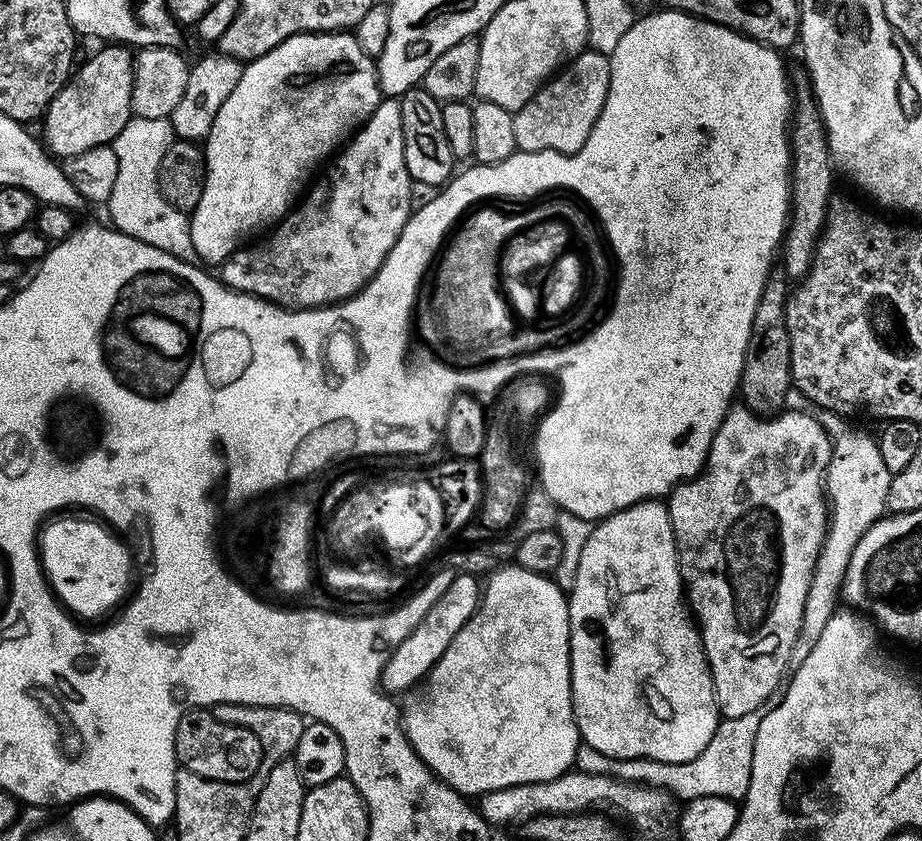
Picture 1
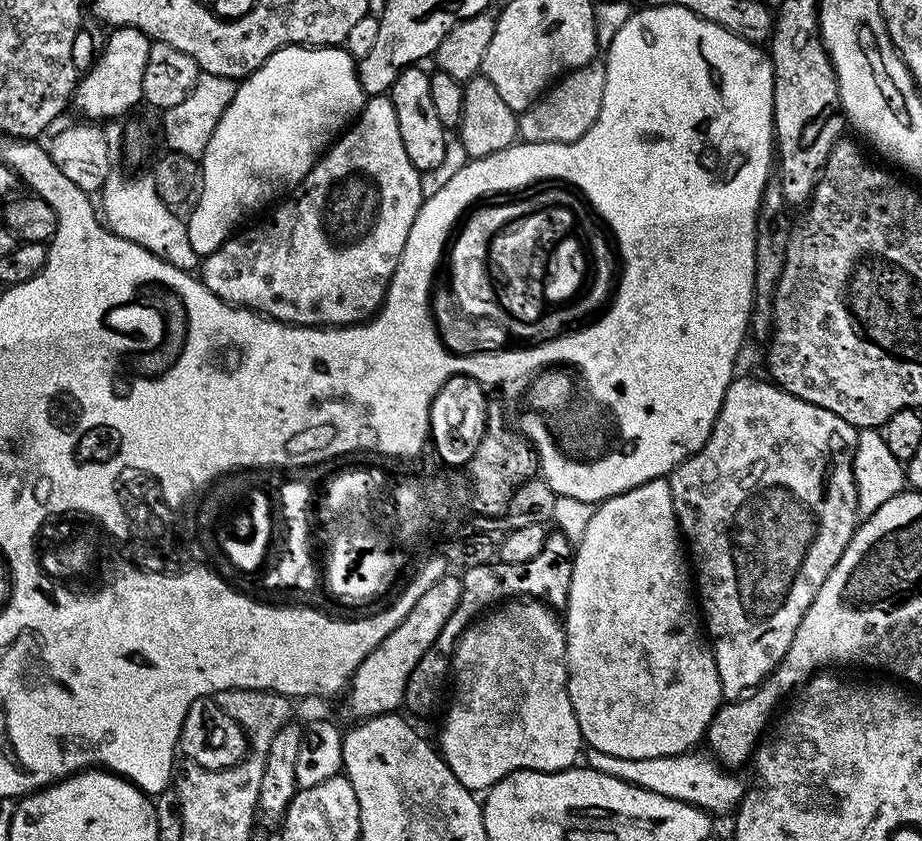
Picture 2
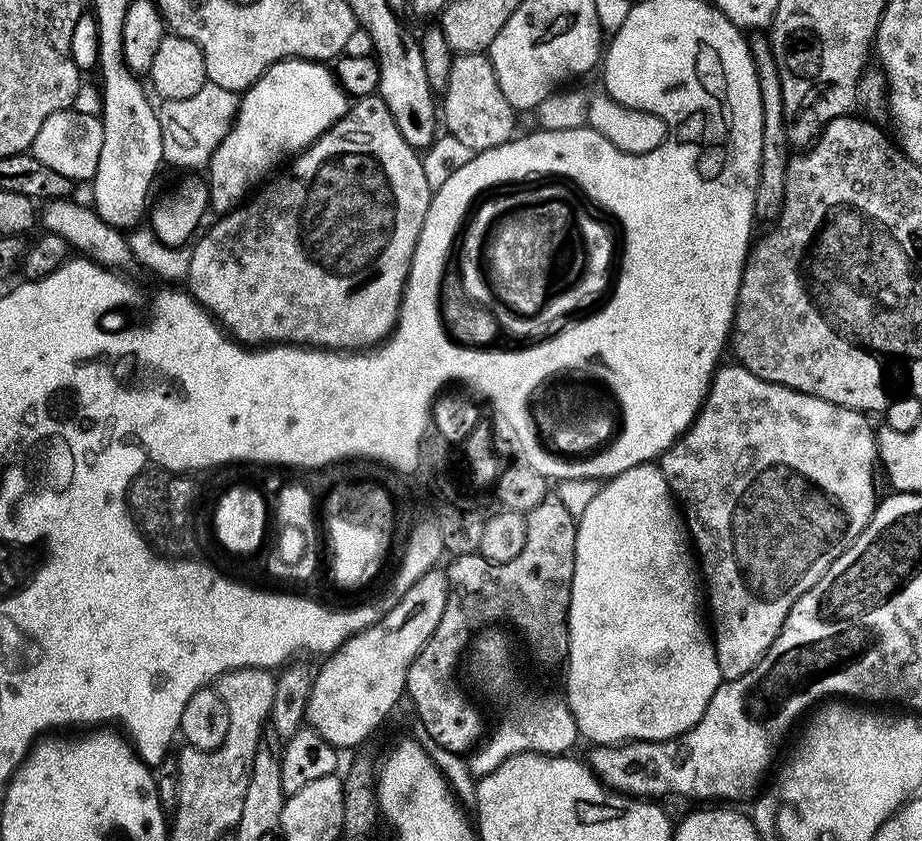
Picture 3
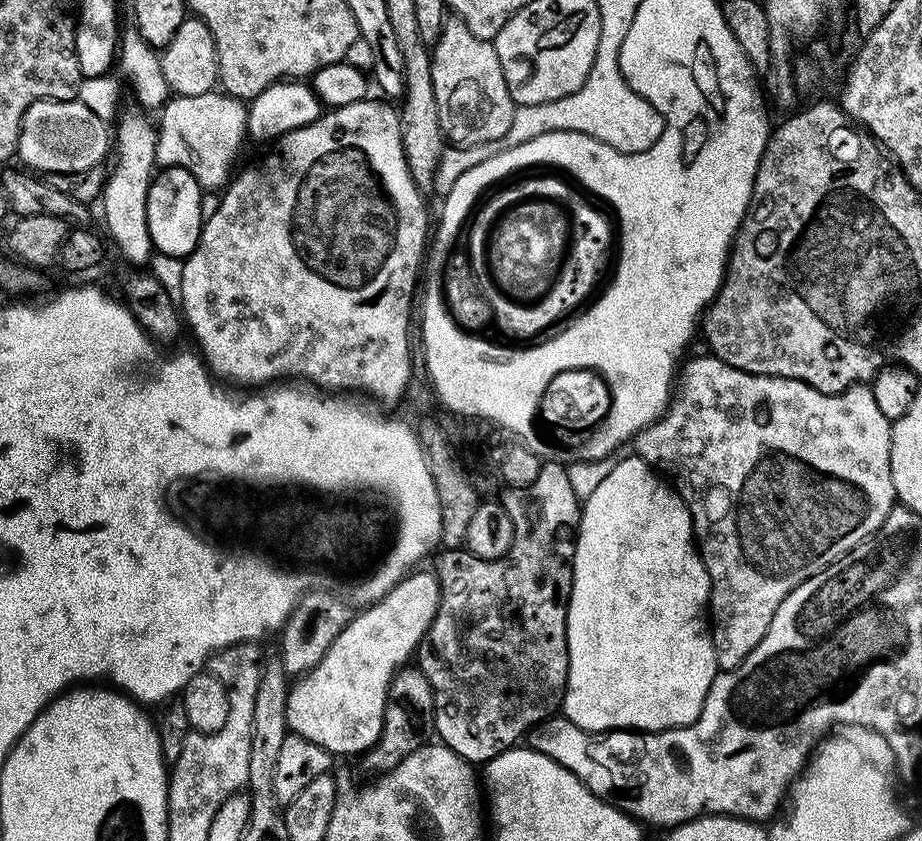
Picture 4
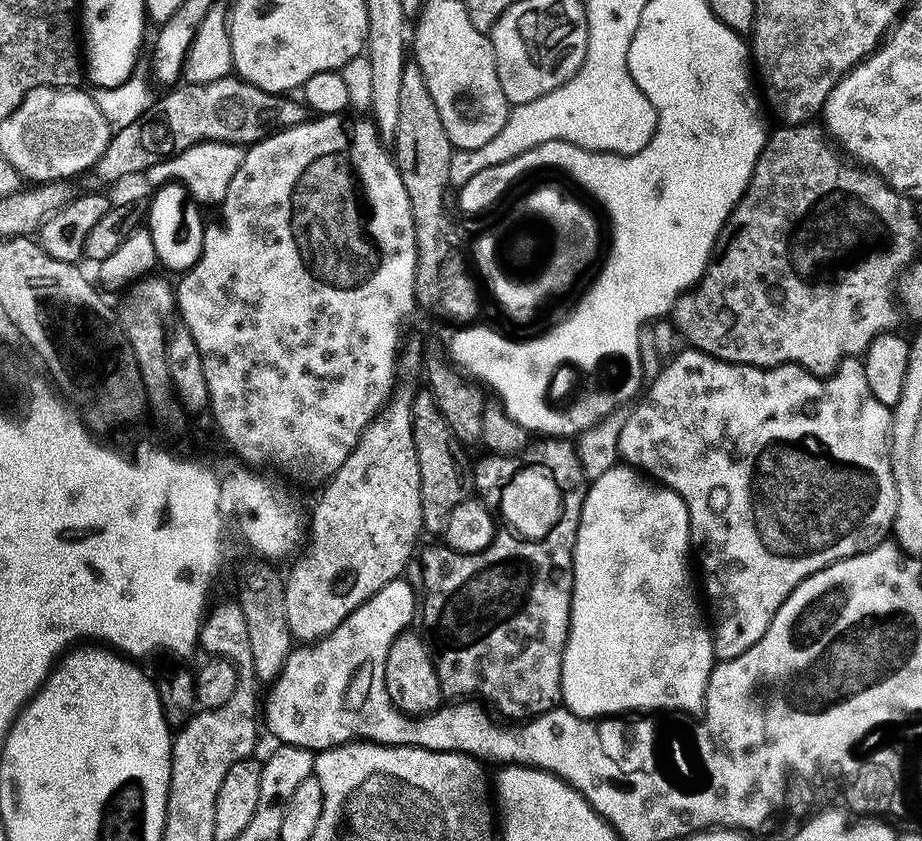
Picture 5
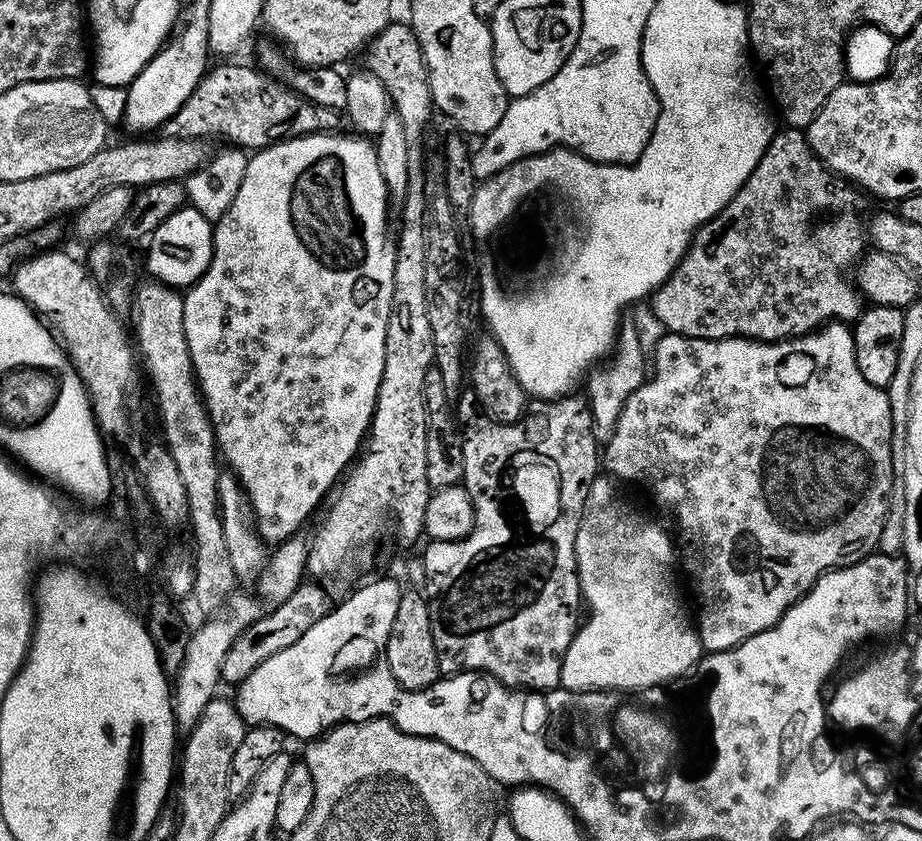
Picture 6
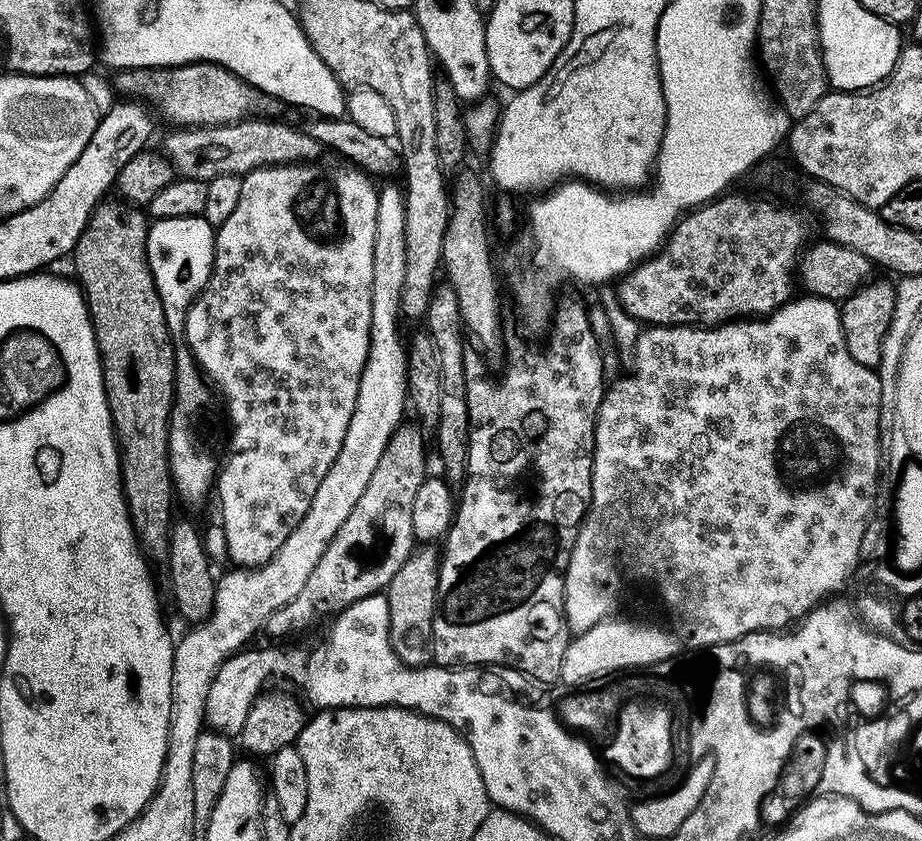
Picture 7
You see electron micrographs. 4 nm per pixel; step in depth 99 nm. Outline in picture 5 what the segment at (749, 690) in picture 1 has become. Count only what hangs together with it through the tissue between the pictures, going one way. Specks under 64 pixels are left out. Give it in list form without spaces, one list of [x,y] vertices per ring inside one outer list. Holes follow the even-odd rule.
[[[684,346],[672,361],[669,359],[665,363],[647,388],[635,401],[636,409],[632,408],[628,413],[621,437],[618,438],[619,455],[623,463],[647,474],[665,488],[674,490],[686,502],[694,556],[695,559],[696,556],[700,559],[700,568],[704,571],[702,592],[710,613],[712,654],[717,661],[733,660],[738,658],[738,654],[750,650],[750,646],[754,646],[754,642],[758,642],[758,638],[766,634],[782,602],[786,602],[788,595],[805,578],[834,562],[865,552],[867,548],[881,543],[887,537],[884,535],[892,532],[898,506],[898,490],[892,473],[892,409],[878,402],[874,394],[870,394],[870,386],[866,383],[866,370],[863,363],[856,358],[846,358],[831,376],[823,377],[815,376],[800,364],[778,364],[772,368],[731,364],[700,352],[697,348]]]

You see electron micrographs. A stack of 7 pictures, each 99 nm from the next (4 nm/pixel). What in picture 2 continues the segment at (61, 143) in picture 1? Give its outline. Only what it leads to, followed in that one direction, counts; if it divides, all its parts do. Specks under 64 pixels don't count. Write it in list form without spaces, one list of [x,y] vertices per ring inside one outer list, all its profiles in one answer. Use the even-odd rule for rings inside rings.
[[[112,28],[109,33],[108,41],[102,44],[92,67],[79,77],[74,93],[74,108],[88,122],[115,121],[144,98],[142,78],[146,78],[146,62],[150,62],[152,37],[137,28]]]

